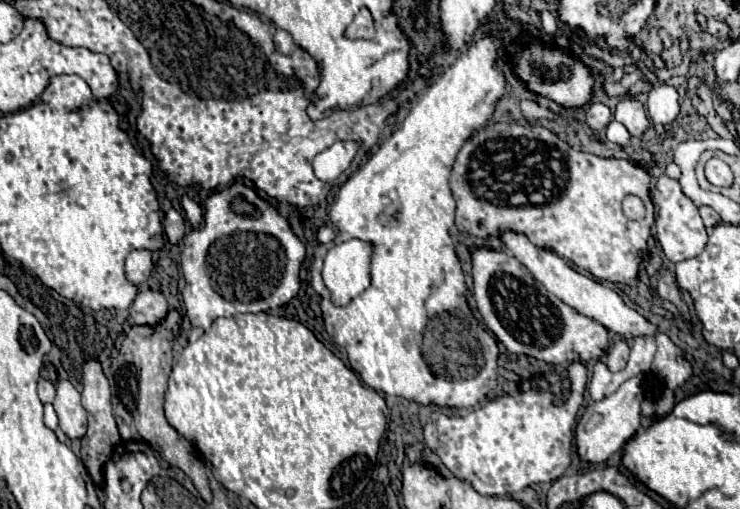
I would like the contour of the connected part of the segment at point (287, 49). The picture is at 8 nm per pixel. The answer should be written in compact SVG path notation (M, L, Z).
M278 29L276 31L273 41L276 43L276 49L280 53L284 53L284 55L290 55L296 49L296 43L294 43L292 35L288 31L284 31L284 29Z

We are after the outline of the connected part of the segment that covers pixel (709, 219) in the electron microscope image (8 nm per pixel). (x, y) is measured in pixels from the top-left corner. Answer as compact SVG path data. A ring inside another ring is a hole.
M702 205L702 207L698 207L698 211L700 211L700 217L704 219L704 225L706 225L706 227L714 227L714 225L720 223L720 215L718 215L712 207Z

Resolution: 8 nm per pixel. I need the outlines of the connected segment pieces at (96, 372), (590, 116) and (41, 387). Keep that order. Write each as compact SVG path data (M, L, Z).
M88 361L84 363L84 373L82 373L82 405L88 411L88 431L82 437L82 449L80 449L80 457L90 473L90 477L94 479L96 485L102 487L102 467L106 465L106 461L112 455L112 447L116 443L120 443L120 433L112 415L112 403L110 403L110 385L106 375L102 373L102 367L98 361Z
M592 103L586 109L586 123L590 125L592 131L604 131L606 125L610 123L612 111L604 103Z
M40 379L38 381L38 397L42 403L52 403L54 401L54 395L56 395L56 389L50 381L46 379Z

